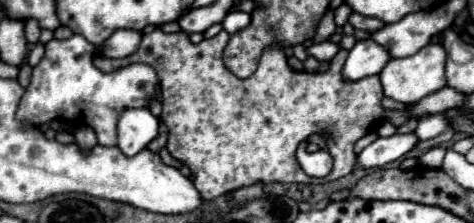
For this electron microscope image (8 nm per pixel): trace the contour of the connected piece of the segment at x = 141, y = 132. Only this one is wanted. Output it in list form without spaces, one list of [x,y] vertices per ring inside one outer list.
[[[129,108],[119,116],[117,134],[119,150],[131,158],[159,136],[159,120],[149,112],[149,108]]]

